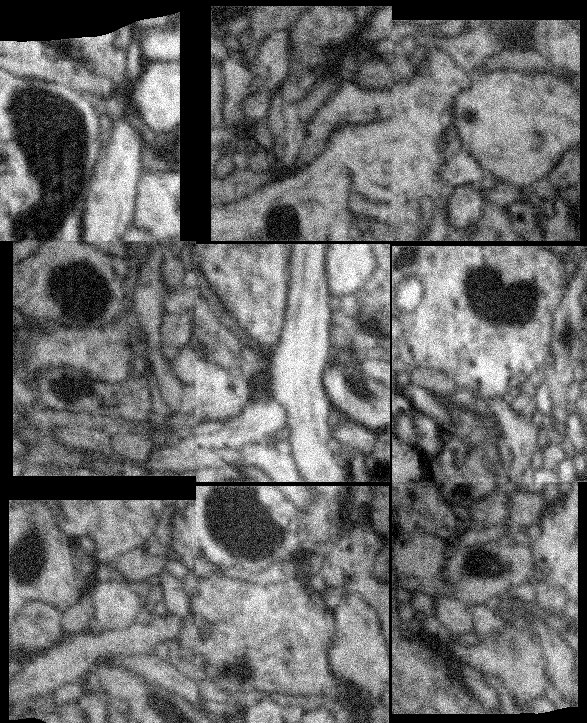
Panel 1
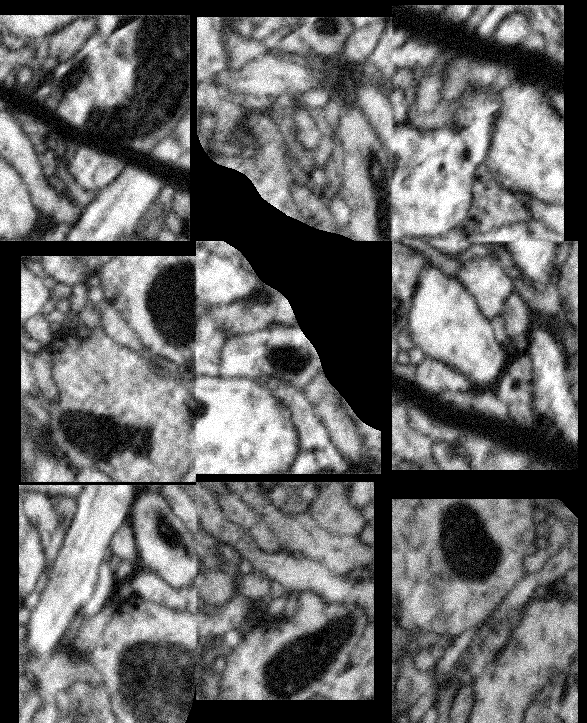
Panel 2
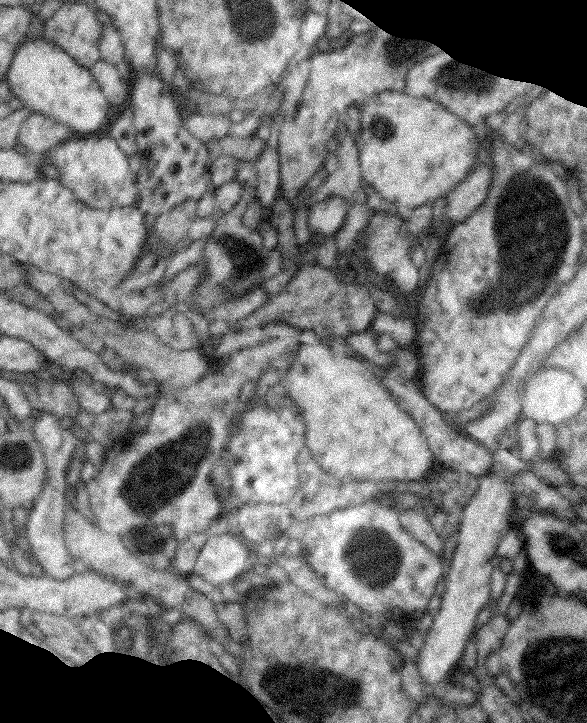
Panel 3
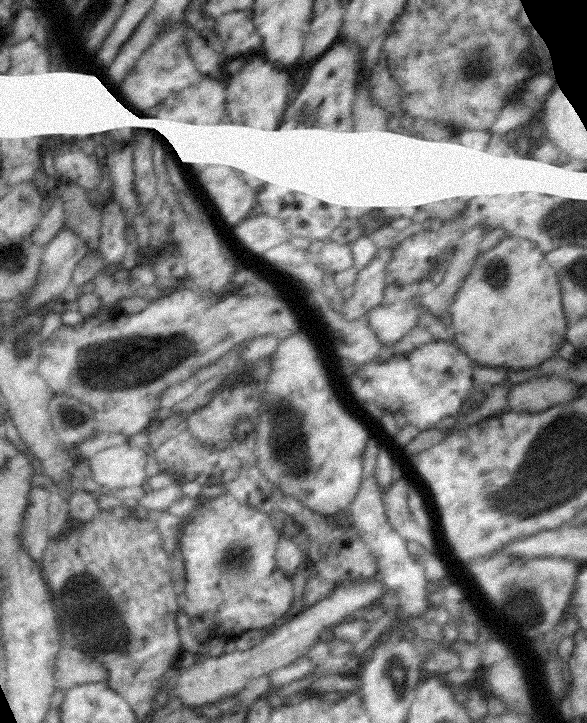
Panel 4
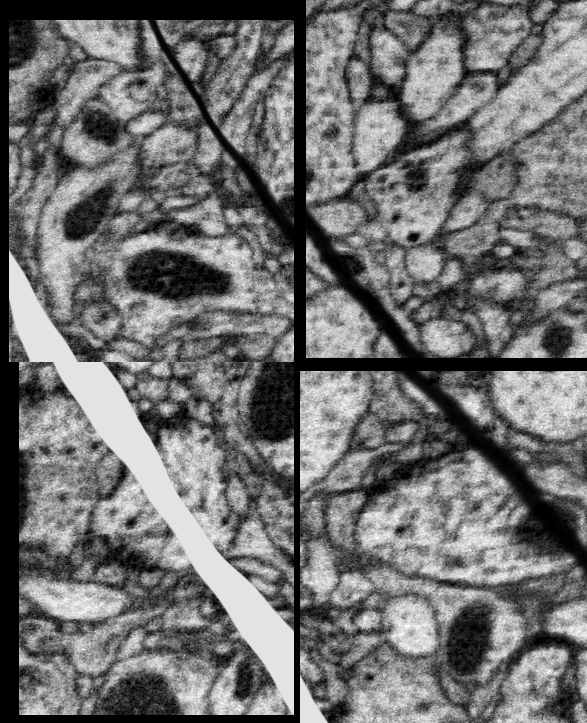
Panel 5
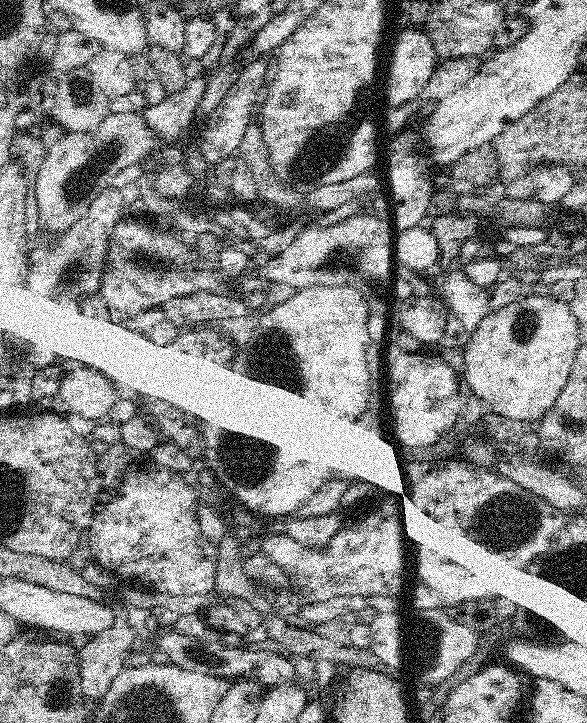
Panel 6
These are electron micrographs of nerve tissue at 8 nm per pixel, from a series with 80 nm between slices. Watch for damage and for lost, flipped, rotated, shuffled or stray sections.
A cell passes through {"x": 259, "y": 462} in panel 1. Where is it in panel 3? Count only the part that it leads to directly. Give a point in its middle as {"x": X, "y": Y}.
{"x": 417, "y": 523}

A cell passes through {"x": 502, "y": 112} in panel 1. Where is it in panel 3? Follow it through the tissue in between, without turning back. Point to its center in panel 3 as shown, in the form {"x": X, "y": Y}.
{"x": 412, "y": 150}

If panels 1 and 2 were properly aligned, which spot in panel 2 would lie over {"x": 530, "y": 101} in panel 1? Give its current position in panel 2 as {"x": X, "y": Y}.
{"x": 261, "y": 423}

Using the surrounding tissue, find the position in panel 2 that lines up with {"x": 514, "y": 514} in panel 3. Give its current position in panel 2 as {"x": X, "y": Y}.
{"x": 131, "y": 501}

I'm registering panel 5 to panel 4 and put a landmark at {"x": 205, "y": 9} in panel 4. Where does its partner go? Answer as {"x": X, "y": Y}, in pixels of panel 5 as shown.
{"x": 373, "y": 18}

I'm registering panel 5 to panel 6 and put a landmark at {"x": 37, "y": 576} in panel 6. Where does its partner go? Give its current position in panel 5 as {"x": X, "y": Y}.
{"x": 38, "y": 564}

